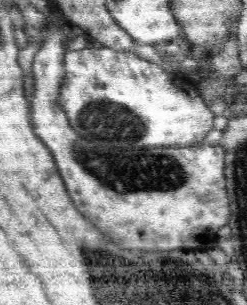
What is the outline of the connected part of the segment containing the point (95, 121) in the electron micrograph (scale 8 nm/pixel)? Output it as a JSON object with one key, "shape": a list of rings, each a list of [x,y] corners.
{"shape":[[[87,46],[83,50],[66,52],[64,67],[65,76],[61,83],[59,100],[70,127],[91,146],[103,148],[107,156],[115,154],[113,150],[117,150],[117,162],[121,162],[121,152],[134,150],[137,146],[179,147],[202,142],[212,129],[216,117],[205,104],[196,85],[168,73],[165,69],[161,70],[159,66],[139,56],[105,46],[97,49]]]}

